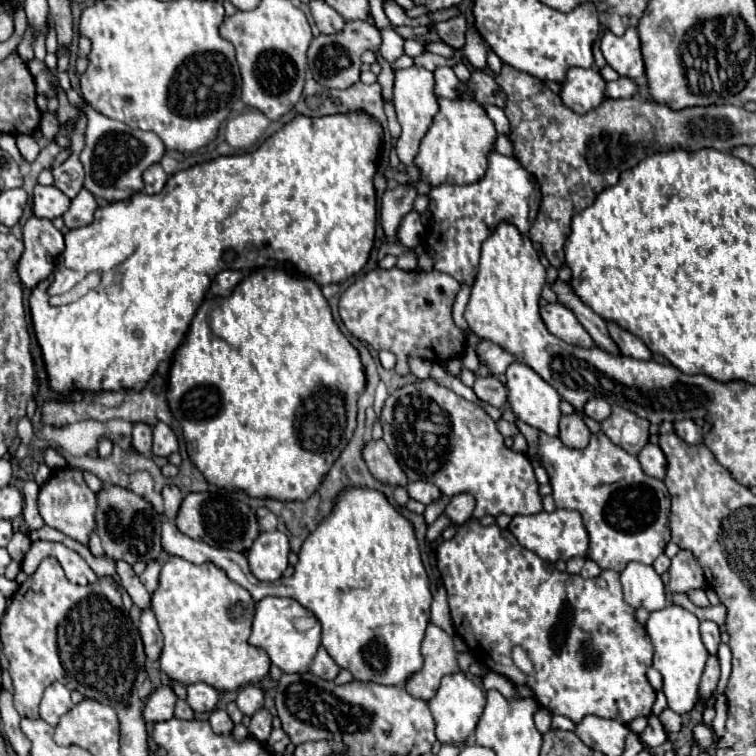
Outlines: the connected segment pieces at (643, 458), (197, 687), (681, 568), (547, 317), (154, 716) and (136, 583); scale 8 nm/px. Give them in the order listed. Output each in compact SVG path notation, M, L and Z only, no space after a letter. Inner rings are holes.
M647 443L645 449L641 449L641 453L637 455L637 459L641 463L641 469L649 477L655 477L655 479L663 479L665 477L665 473L667 473L667 459L665 459L663 451L659 449L659 445Z
M193 683L187 687L187 703L195 713L207 713L217 707L217 691L207 683Z
M681 549L673 559L671 559L671 581L669 581L669 591L673 593L685 593L689 589L703 589L707 587L705 577L701 573L701 567L695 559L695 555L687 549Z
M547 303L541 309L541 317L547 325L547 329L563 339L565 343L583 347L583 349L591 349L595 343L591 339L591 335L585 331L585 327L577 321L575 313L571 309L565 309L565 305L561 303Z
M161 685L159 689L155 689L143 709L143 719L147 723L157 723L157 721L169 721L173 717L173 709L175 709L175 701L177 695L173 693L171 687Z
M117 561L117 573L121 575L123 579L123 587L125 591L129 593L129 597L133 599L133 603L139 607L139 609L149 609L149 591L143 587L143 583L139 581L139 577L135 575L133 567L125 561Z

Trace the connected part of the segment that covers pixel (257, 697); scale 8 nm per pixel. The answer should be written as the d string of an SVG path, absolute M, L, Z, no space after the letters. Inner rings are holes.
M245 685L237 693L237 707L243 715L253 715L257 709L263 707L263 691L257 685Z

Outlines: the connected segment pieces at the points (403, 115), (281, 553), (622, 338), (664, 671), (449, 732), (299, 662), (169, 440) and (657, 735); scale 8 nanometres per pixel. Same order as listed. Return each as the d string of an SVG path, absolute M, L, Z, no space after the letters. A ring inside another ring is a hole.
M409 67L409 69L399 69L395 73L395 89L393 89L393 103L395 103L395 111L397 111L397 119L403 127L403 133L395 145L397 149L397 155L399 155L399 161L403 161L407 165L407 171L413 179L417 179L417 167L413 163L413 157L417 155L419 151L419 141L421 137L427 133L433 117L437 115L437 95L433 93L433 85L435 85L435 79L433 79L433 73L427 71L425 67Z
M281 531L261 533L245 553L251 573L261 581L277 581L287 569L289 541Z
M609 321L607 327L609 327L609 333L611 333L611 339L619 345L623 355L629 355L633 359L651 359L651 351L645 347L645 343L639 337L635 337L633 333L629 333L627 329L619 327L613 321Z
M667 605L665 609L653 611L647 619L647 633L653 641L655 655L653 655L653 667L663 677L663 693L667 697L669 709L673 709L679 715L689 713L697 703L697 687L707 663L707 649L701 641L699 633L699 619L683 609L681 605Z
M455 673L455 675L447 675L441 679L441 685L437 689L437 695L433 699L427 701L431 713L433 713L433 719L435 719L435 735L441 743L447 743L447 745L457 745L457 747L463 747L475 727L477 727L477 721L483 713L483 707L485 707L485 693L483 689L473 683L473 679L465 673Z
M265 597L257 603L253 631L249 643L267 651L273 665L277 665L283 673L305 673L309 671L313 657L321 645L321 625L313 613L309 613L295 599L281 597ZM307 619L307 631L303 631L303 621Z
M157 423L153 427L153 455L169 457L173 451L177 451L177 437L171 431L169 425Z
M651 715L651 717L649 717L649 725L639 733L639 737L643 739L643 743L645 743L647 747L657 747L657 745L665 743L667 733L665 733L661 721L659 721L655 715Z

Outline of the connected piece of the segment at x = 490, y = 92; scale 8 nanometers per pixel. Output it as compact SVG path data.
M473 71L471 81L467 83L475 91L477 103L491 103L497 107L505 107L505 91L495 83L495 79L485 71Z

